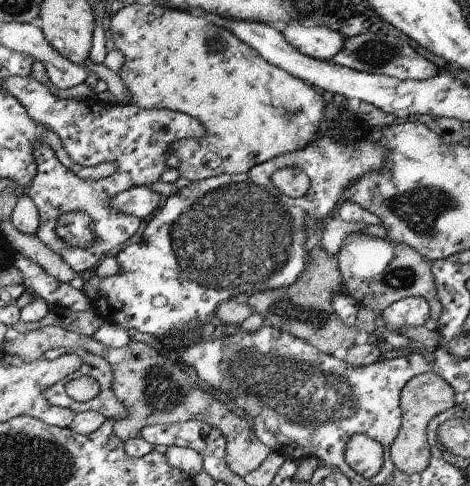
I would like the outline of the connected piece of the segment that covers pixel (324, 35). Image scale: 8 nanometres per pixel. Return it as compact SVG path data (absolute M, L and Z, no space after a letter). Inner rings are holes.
M294 22L287 24L282 33L295 49L321 61L330 61L346 44L342 33L322 25L309 26Z

